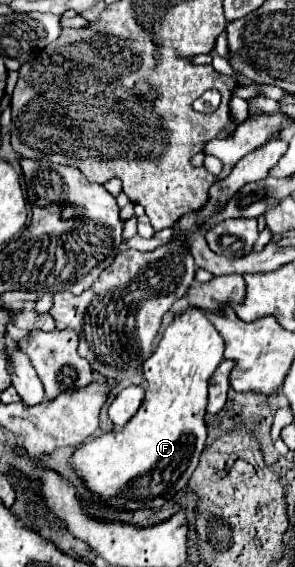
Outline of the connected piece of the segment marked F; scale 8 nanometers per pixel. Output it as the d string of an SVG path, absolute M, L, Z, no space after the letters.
M189 305L185 311L173 315L169 325L163 331L163 337L155 349L155 353L145 361L145 379L147 391L145 399L135 413L135 417L121 429L113 429L87 441L81 445L73 455L73 467L83 477L85 485L101 495L101 499L109 507L119 509L143 509L143 507L161 507L165 501L173 499L193 475L199 455L205 447L207 439L207 389L209 389L209 375L215 373L217 365L223 361L223 341L221 333L213 327L207 315L199 309Z

